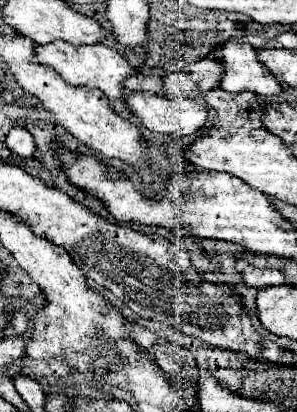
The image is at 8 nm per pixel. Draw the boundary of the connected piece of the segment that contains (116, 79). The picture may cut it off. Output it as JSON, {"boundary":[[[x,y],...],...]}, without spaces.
{"boundary":[[[56,40],[56,42],[50,42],[46,46],[36,46],[30,62],[54,68],[72,86],[100,88],[108,98],[122,96],[122,80],[126,80],[126,76],[134,74],[134,70],[130,68],[128,60],[122,54],[118,54],[116,50],[108,48],[106,44],[70,46],[70,44],[62,42],[62,40]]]}

